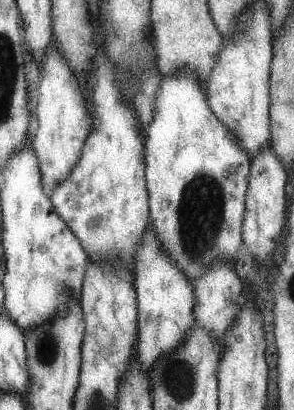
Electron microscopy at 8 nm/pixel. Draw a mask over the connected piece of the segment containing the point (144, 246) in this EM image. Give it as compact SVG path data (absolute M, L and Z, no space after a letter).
M150 222L146 225L144 235L140 238L140 244L136 248L132 275L137 309L133 358L140 365L140 370L149 374L157 357L175 350L194 324L193 286L177 268L176 263L161 249Z

